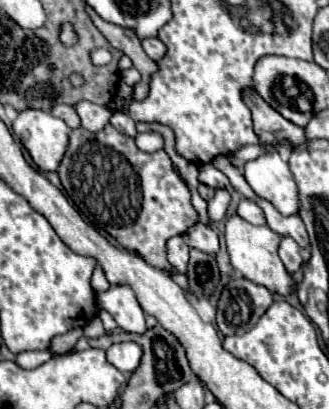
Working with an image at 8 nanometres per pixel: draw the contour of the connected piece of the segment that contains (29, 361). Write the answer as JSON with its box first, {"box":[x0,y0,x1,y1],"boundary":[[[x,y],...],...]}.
{"box":[17,350,51,368],"boundary":[[[41,350],[41,352],[21,352],[17,354],[17,364],[21,368],[37,368],[39,364],[47,362],[51,358],[49,350]]]}

